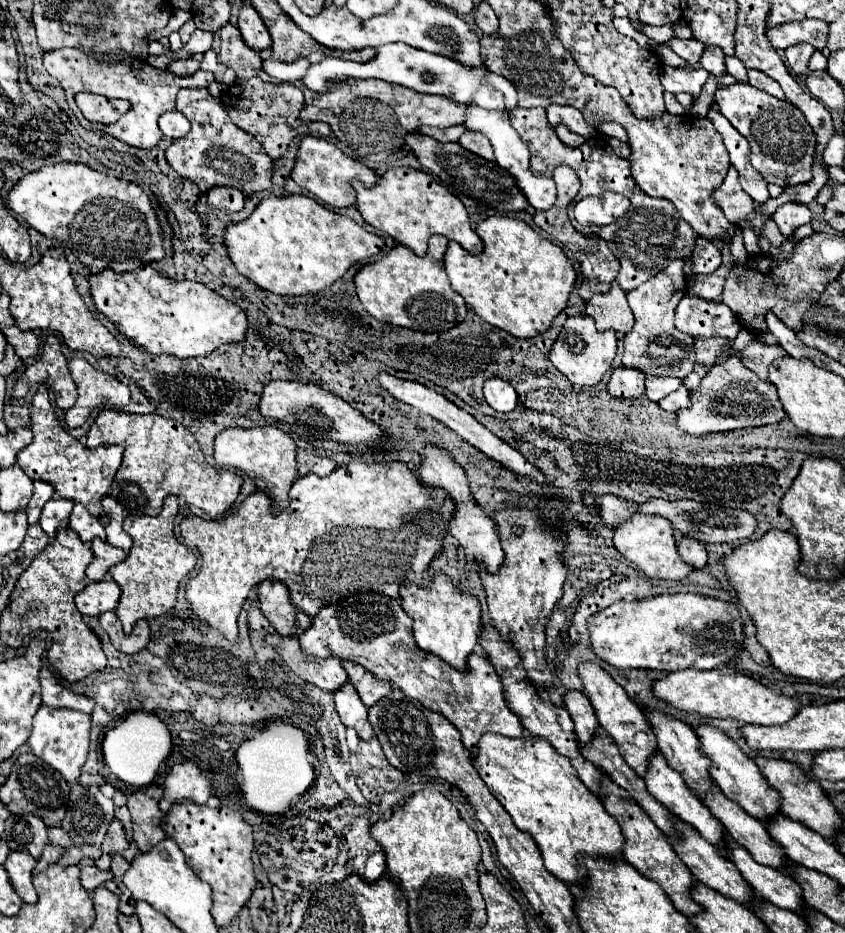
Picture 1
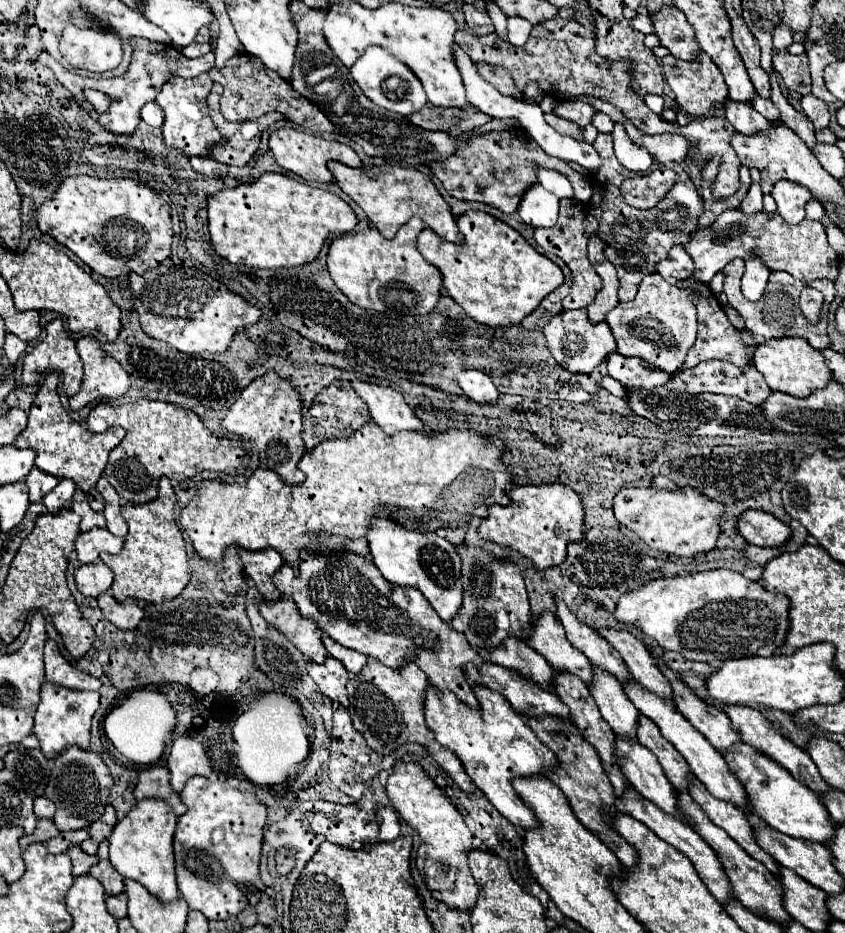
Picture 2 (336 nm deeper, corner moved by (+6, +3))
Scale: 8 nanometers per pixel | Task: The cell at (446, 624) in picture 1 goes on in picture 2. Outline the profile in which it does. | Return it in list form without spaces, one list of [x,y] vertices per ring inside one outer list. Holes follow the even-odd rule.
[[[380,508],[368,530],[370,556],[376,568],[394,586],[418,588],[438,616],[442,616],[444,622],[450,622],[462,608],[462,562],[456,548],[436,532],[420,534],[398,526],[388,518],[388,512],[388,508]]]

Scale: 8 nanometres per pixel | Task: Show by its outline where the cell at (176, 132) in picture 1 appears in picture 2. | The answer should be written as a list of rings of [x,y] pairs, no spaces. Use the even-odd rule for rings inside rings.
[[[148,102],[142,108],[142,120],[146,124],[150,124],[150,126],[162,126],[164,114],[162,114],[162,110],[160,110],[160,106],[156,102]]]

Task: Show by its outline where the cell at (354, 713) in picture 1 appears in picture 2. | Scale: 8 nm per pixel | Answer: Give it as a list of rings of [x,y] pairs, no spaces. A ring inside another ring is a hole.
[[[328,656],[324,664],[312,664],[308,674],[318,684],[320,692],[324,692],[332,702],[338,702],[340,706],[348,708],[348,694],[346,694],[348,672],[336,658]]]

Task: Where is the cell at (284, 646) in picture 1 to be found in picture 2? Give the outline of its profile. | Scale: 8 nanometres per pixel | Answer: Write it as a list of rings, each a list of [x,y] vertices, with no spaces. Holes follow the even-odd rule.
[[[282,596],[276,604],[262,604],[260,606],[262,618],[272,624],[276,630],[282,630],[282,634],[310,660],[310,662],[324,662],[328,652],[322,644],[322,630],[308,618],[302,618],[298,614],[298,608],[294,606],[292,598]]]

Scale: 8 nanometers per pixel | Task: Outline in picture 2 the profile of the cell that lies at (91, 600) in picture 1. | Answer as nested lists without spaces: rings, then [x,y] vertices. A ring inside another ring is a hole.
[[[92,562],[80,566],[76,572],[76,586],[84,596],[98,598],[102,592],[108,592],[112,586],[112,570],[102,562]]]

